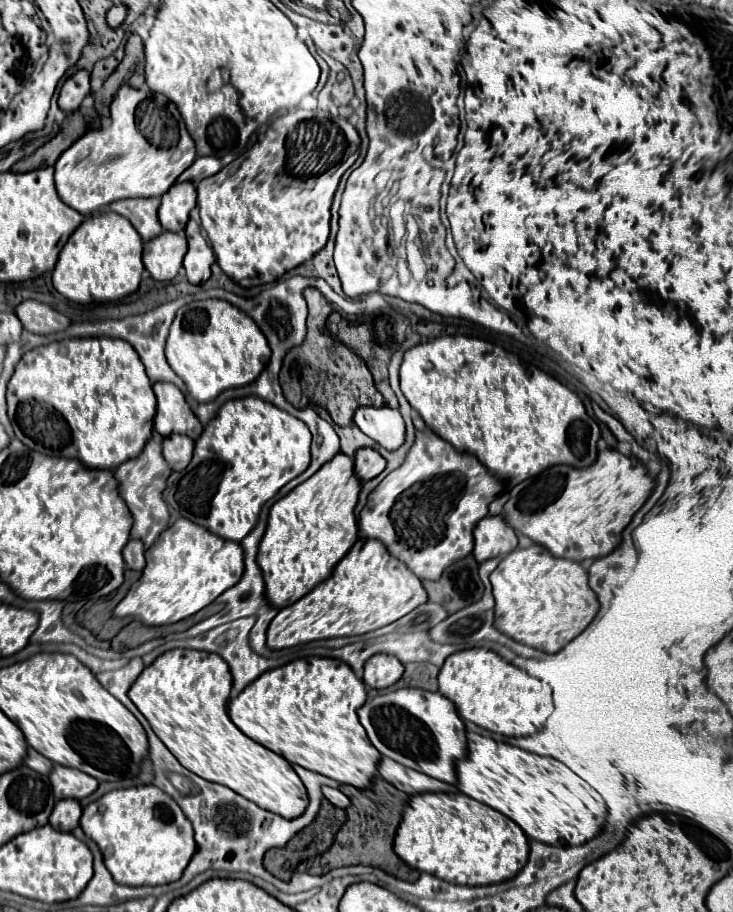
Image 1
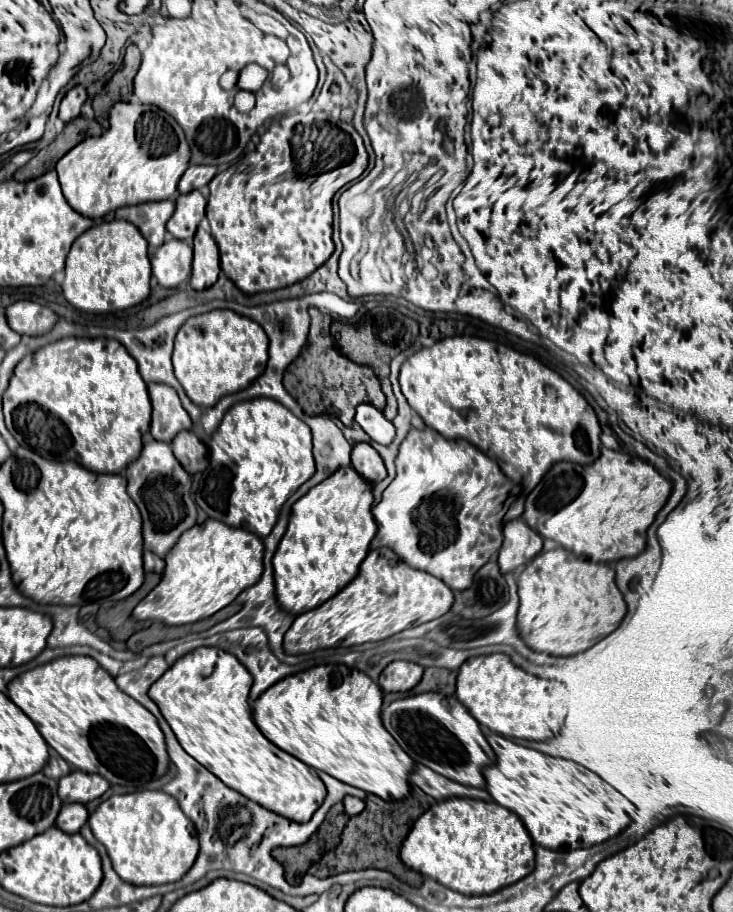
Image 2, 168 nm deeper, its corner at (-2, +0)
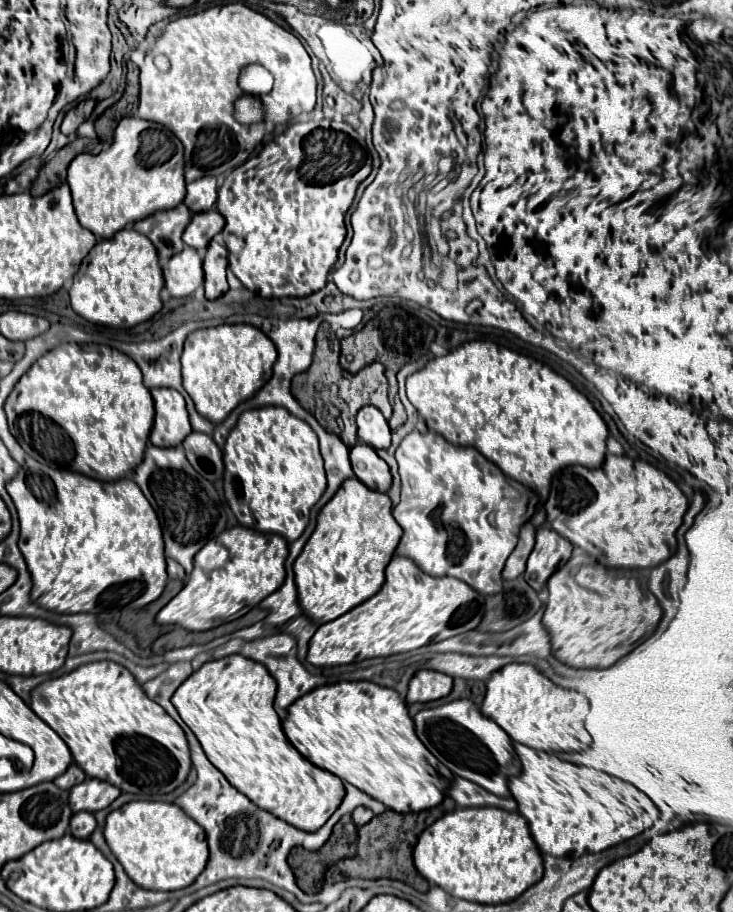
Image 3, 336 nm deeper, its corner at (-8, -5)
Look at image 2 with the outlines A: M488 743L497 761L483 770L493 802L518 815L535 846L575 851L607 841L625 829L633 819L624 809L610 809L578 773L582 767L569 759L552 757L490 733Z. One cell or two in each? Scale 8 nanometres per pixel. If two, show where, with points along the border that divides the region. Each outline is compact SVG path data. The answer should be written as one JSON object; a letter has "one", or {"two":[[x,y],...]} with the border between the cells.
{"A":"one"}

